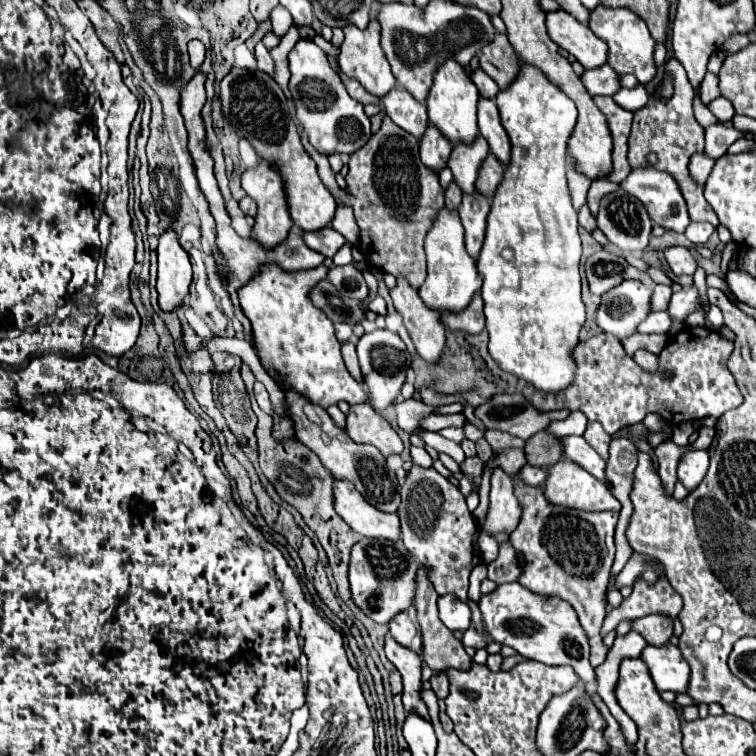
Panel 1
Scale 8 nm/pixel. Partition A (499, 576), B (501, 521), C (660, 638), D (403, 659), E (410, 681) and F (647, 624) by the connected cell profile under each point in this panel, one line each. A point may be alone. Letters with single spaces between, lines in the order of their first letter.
A
B
C F
D E

